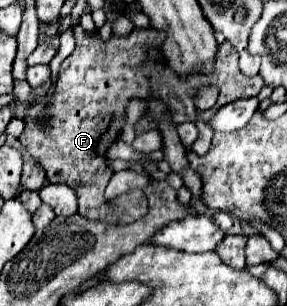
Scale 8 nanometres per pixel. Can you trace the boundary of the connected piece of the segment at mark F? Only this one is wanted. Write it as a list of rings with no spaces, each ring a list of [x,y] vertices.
[[[75,25],[73,37],[75,37],[75,43],[77,43],[75,51],[61,63],[57,89],[55,89],[55,95],[53,95],[51,133],[41,131],[39,115],[41,115],[43,103],[35,103],[27,109],[27,115],[23,119],[27,125],[25,125],[25,133],[19,137],[19,141],[33,155],[33,159],[37,159],[43,165],[43,169],[47,171],[47,179],[51,183],[67,183],[69,187],[73,187],[77,191],[79,213],[89,217],[89,219],[105,219],[105,213],[109,213],[109,211],[103,211],[103,203],[105,203],[103,191],[105,191],[109,177],[111,177],[111,171],[105,165],[107,163],[105,153],[107,153],[107,145],[111,145],[117,139],[117,135],[121,133],[121,127],[123,127],[123,121],[125,121],[125,105],[131,97],[147,99],[149,87],[151,87],[153,93],[157,97],[161,97],[163,103],[169,107],[169,111],[173,115],[173,123],[177,125],[177,123],[185,123],[185,121],[197,121],[199,111],[195,107],[195,97],[197,97],[199,87],[203,87],[203,85],[217,85],[217,89],[219,89],[219,99],[217,99],[215,107],[211,109],[211,115],[215,115],[225,103],[231,103],[231,101],[241,99],[241,97],[255,97],[263,87],[263,81],[261,81],[259,75],[247,77],[247,75],[239,73],[239,65],[237,65],[239,53],[227,41],[219,45],[217,67],[213,69],[213,73],[209,77],[195,75],[187,81],[179,81],[177,75],[167,65],[155,65],[153,61],[147,61],[147,45],[159,47],[161,41],[163,41],[163,35],[155,33],[155,29],[133,29],[129,35],[115,35],[113,33],[107,41],[103,41],[97,31],[87,33],[87,31],[83,31],[81,25]]]

